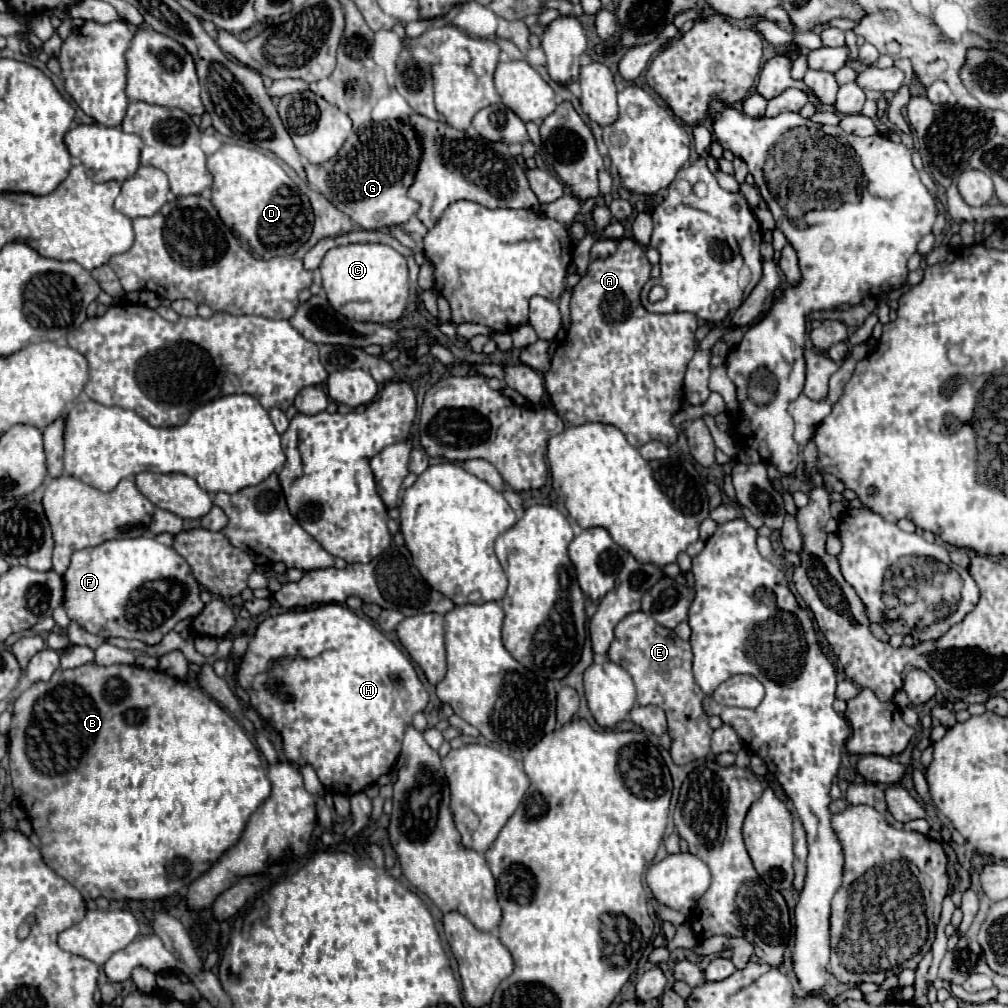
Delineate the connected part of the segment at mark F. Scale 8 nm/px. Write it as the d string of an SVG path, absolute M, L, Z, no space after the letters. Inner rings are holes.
M121 538L107 540L95 548L83 548L73 554L69 570L63 574L65 582L65 610L71 620L75 620L83 630L109 638L137 638L147 644L157 644L161 638L173 630L177 622L187 618L195 618L203 610L203 602L199 598L201 586L191 574L189 564L165 544L159 544L155 538Z

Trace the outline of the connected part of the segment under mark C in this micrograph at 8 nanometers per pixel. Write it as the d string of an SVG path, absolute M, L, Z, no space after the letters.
M347 244L331 248L321 262L323 290L329 304L349 320L367 320L377 324L401 318L407 296L409 276L405 258L385 244Z

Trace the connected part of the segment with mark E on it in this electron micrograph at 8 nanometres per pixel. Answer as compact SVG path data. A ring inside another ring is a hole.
M639 610L617 624L615 640L609 646L607 658L631 674L637 688L637 702L641 706L653 704L663 708L667 714L671 736L669 752L675 764L687 764L709 754L713 728L709 726L709 716L703 710L703 700L707 696L693 678L693 653L689 641L680 639L672 630L659 630L655 620Z

